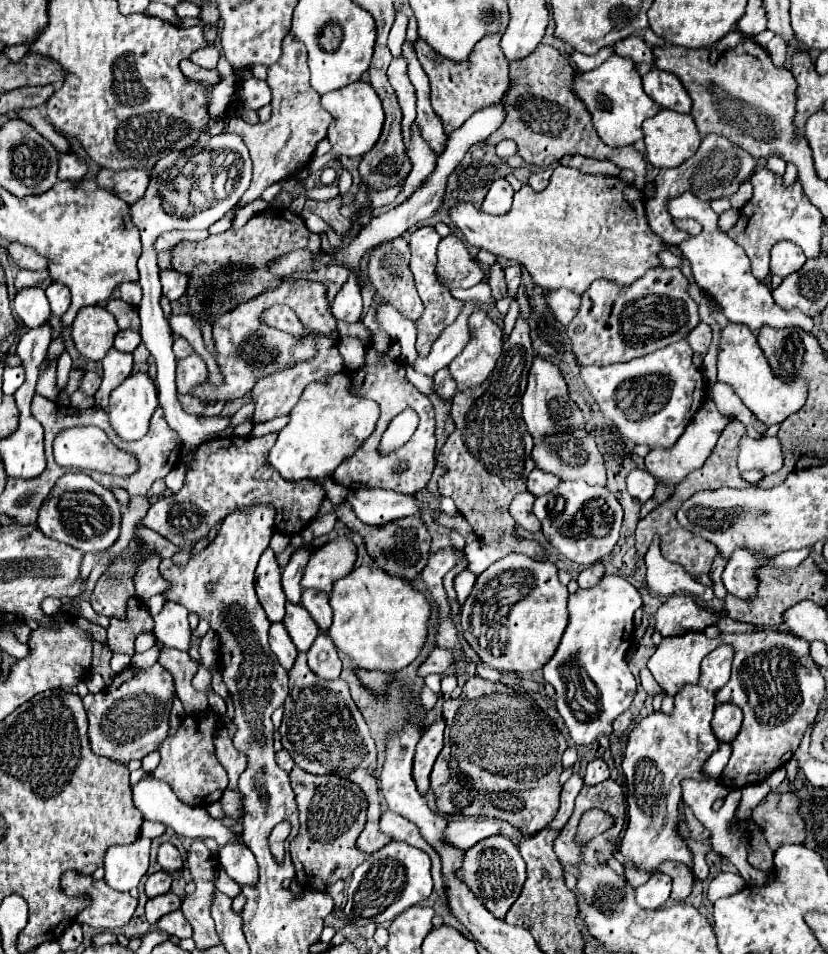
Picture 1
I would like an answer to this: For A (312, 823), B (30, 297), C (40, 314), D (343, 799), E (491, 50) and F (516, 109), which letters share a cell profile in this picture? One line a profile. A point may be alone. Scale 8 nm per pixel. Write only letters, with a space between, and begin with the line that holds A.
A D
B C
E
F

